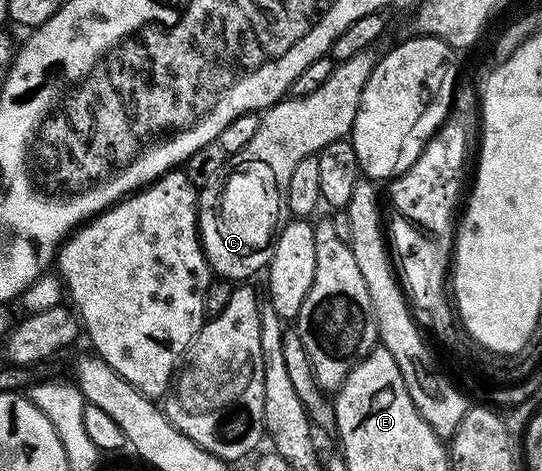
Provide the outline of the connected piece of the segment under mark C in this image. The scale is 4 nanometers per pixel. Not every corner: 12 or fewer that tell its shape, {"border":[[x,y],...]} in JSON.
{"border":[[371,50],[260,115],[198,199],[213,276],[272,262],[302,157],[351,132]]}

